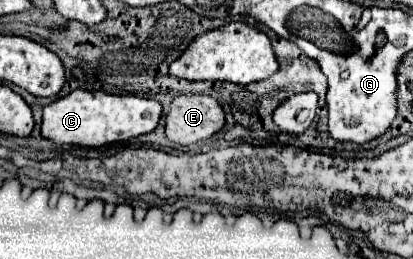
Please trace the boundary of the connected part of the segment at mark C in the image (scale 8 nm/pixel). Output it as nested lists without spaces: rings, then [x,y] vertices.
[[[74,90],[52,104],[44,106],[42,118],[42,138],[50,140],[56,146],[90,146],[98,148],[110,142],[124,142],[140,134],[148,134],[156,128],[162,114],[162,106],[156,100],[138,98],[138,96],[114,96],[106,92],[88,92]]]

